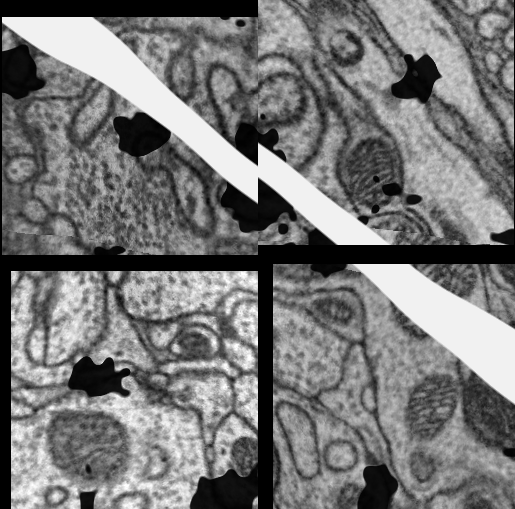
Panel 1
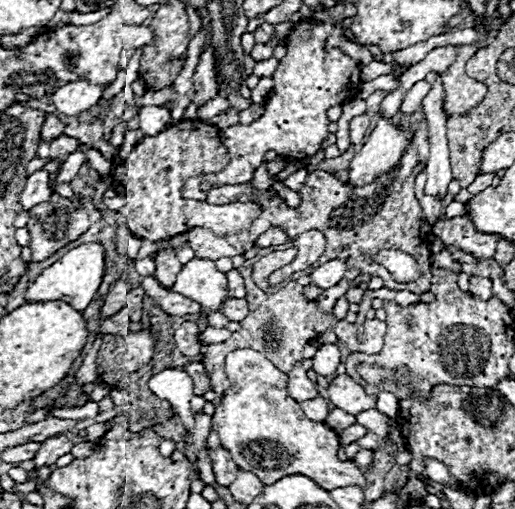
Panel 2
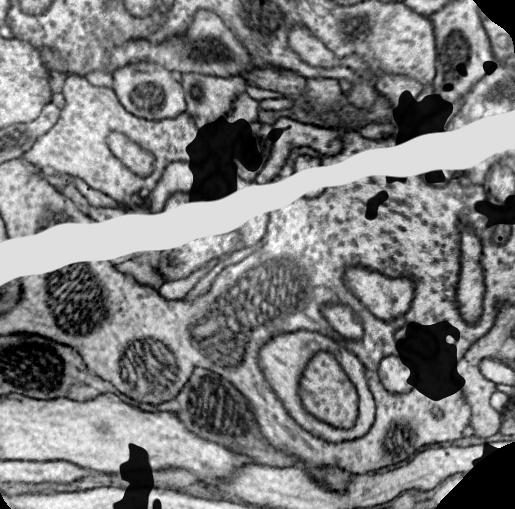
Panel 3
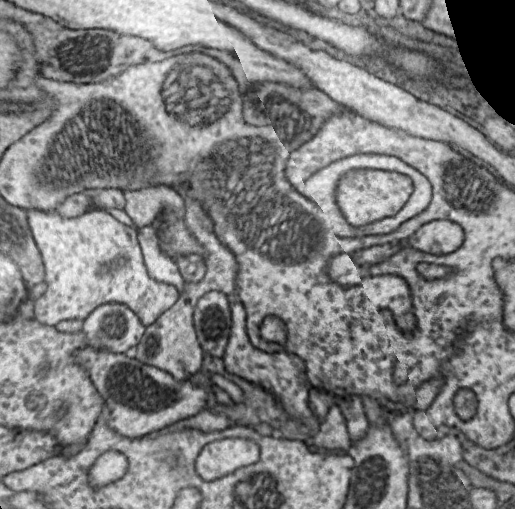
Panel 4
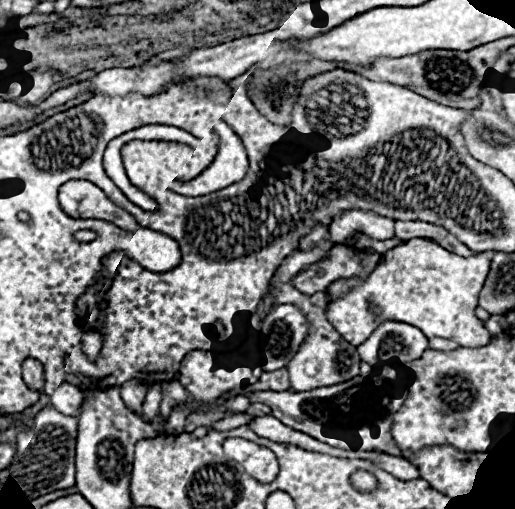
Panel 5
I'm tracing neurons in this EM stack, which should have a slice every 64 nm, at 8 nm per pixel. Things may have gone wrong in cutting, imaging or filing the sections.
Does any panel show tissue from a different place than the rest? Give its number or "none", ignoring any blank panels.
2

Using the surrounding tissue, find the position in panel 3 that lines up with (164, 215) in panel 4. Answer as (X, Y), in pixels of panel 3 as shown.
(169, 263)

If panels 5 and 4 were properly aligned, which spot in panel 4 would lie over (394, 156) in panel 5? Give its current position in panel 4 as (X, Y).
(133, 133)

